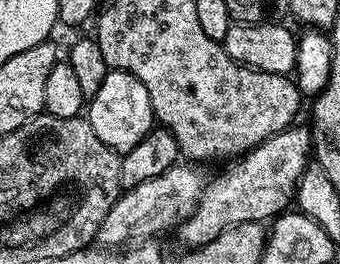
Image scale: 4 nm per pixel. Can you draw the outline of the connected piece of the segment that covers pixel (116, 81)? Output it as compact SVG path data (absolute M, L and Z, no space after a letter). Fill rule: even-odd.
M121 69L109 71L106 79L102 79L102 87L87 102L86 116L90 127L94 127L94 135L102 139L106 147L110 147L121 155L129 153L138 143L142 143L145 135L152 132L154 118L150 95L146 95L146 87L134 75Z

